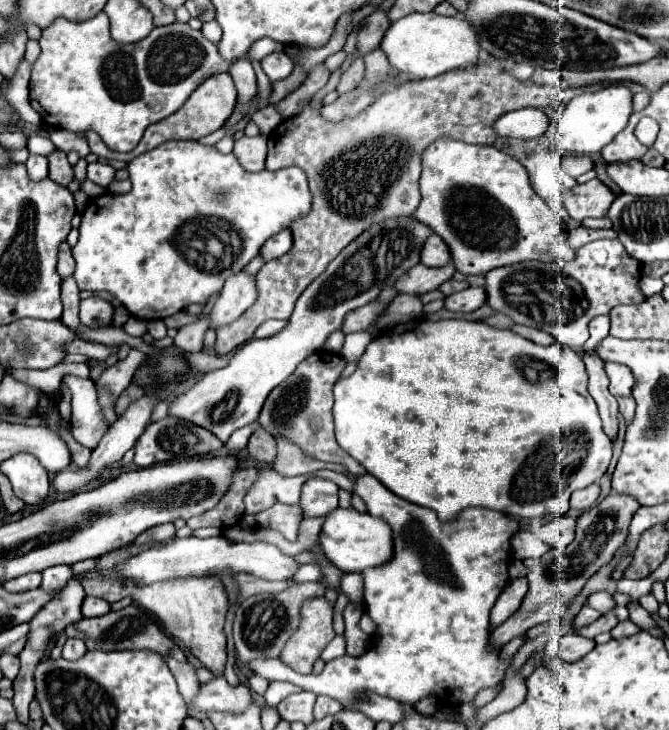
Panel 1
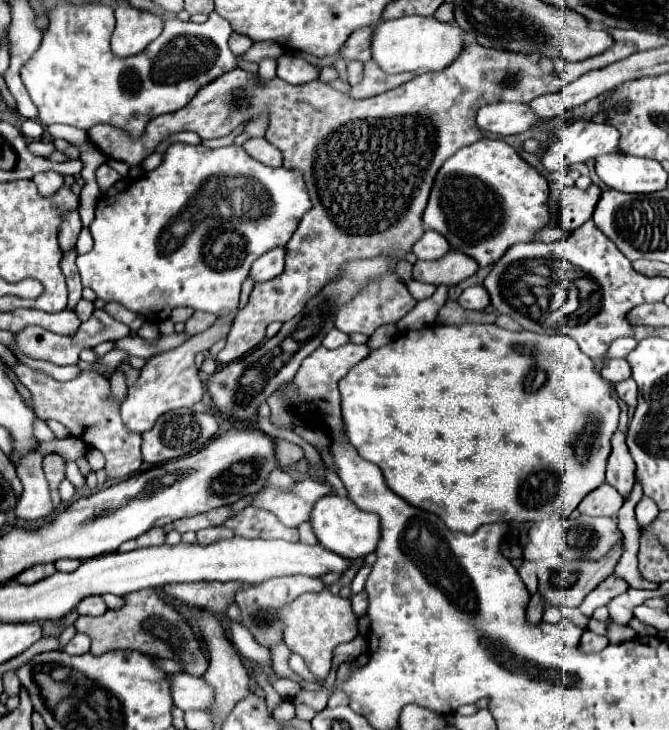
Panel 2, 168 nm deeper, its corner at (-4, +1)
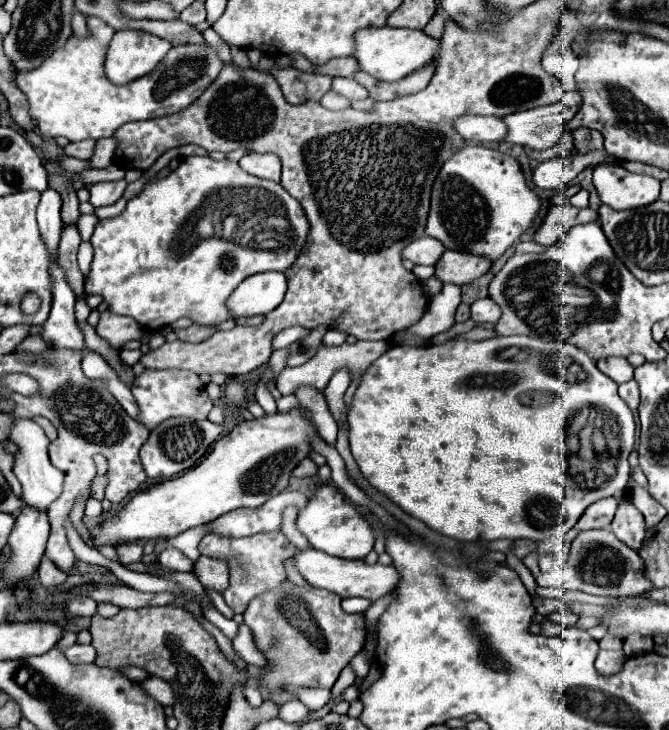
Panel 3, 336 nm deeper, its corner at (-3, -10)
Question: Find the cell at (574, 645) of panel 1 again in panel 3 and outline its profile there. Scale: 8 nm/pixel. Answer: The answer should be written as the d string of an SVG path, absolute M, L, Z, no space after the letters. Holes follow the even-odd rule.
M600 650L598 652L598 658L596 658L596 668L602 672L602 674L612 674L612 672L618 672L624 664L626 656L624 652L612 652L612 650Z

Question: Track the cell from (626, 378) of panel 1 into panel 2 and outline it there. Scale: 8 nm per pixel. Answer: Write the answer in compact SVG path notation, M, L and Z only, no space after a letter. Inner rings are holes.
M605 359L601 375L613 383L619 383L619 381L631 377L631 369L625 359Z

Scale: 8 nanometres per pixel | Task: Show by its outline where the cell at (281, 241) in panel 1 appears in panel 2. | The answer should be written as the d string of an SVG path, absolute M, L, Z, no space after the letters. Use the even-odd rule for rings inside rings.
M277 247L277 249L271 249L265 255L261 255L251 265L249 279L253 283L265 283L265 281L271 281L271 279L279 277L283 273L283 269L285 269L285 249Z

